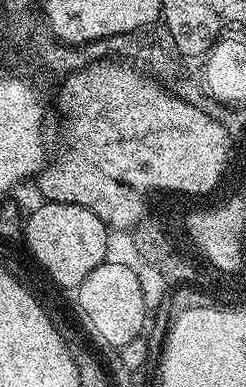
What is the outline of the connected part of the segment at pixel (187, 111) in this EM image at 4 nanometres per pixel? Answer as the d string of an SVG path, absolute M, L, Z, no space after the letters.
M94 61L91 65L78 67L73 72L65 74L64 82L59 87L58 105L62 109L70 109L66 113L66 146L58 153L58 158L51 160L41 173L37 174L38 189L43 193L46 201L59 201L60 203L72 203L84 207L88 211L92 211L92 215L96 215L106 224L107 230L116 228L132 228L137 226L143 220L144 214L147 212L143 201L138 201L138 197L134 197L134 189L138 189L138 193L142 193L142 189L154 190L162 188L181 189L185 195L210 195L215 192L214 189L218 185L218 180L222 174L227 172L224 165L226 158L227 128L221 125L216 119L205 114L198 106L194 106L190 102L186 102L184 98L177 97L169 88L161 89L152 78L146 73L141 73L138 69L133 69L130 65L125 65L122 61Z

